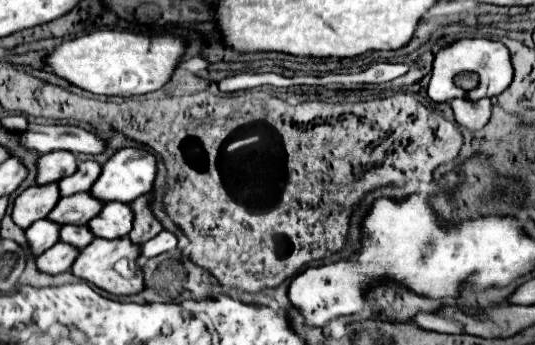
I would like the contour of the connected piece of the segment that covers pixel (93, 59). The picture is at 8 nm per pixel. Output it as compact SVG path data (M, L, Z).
M95 30L59 44L45 56L45 66L55 76L91 94L111 96L109 92L125 92L125 96L137 96L159 90L169 82L185 46L185 40L173 34L149 36L127 30Z

